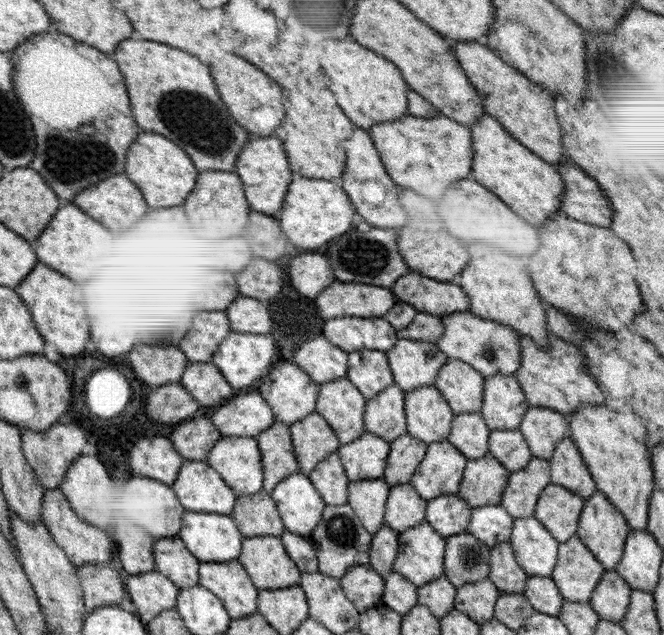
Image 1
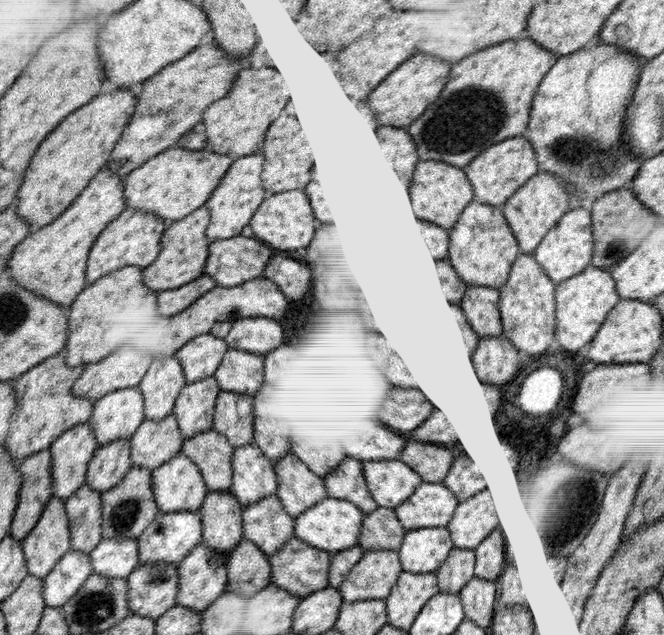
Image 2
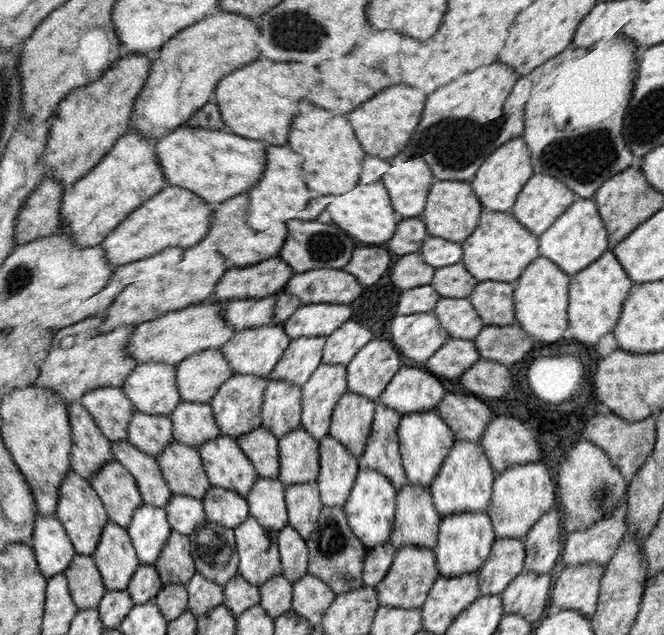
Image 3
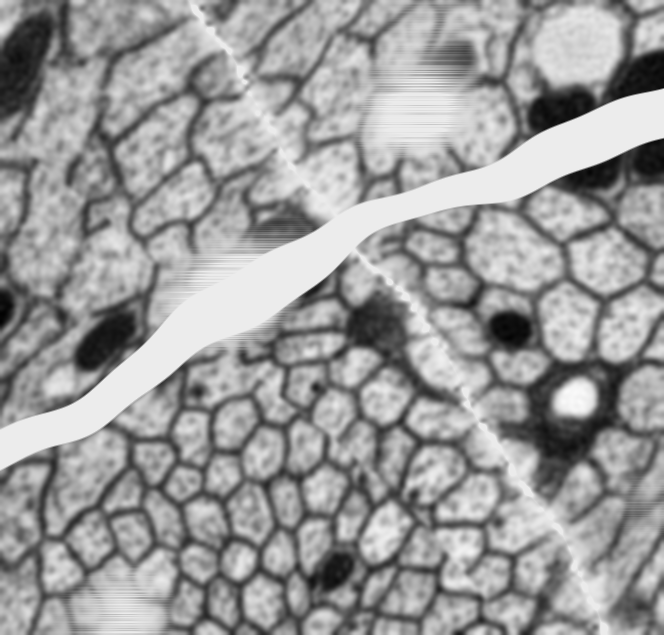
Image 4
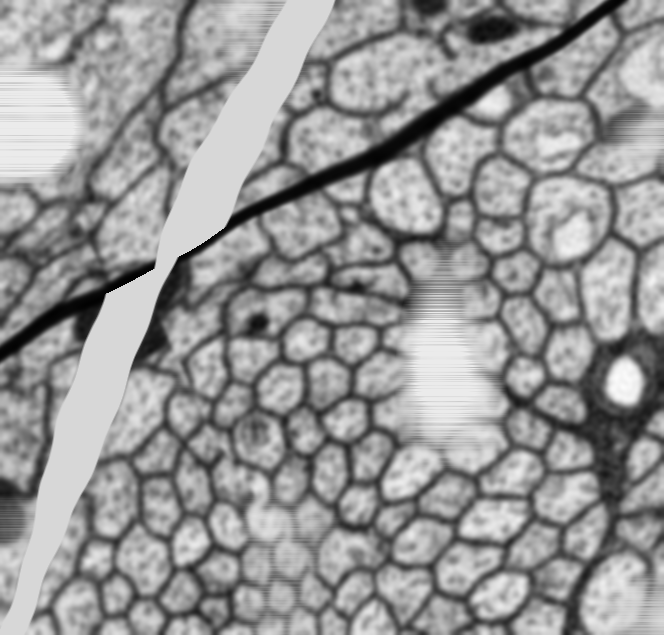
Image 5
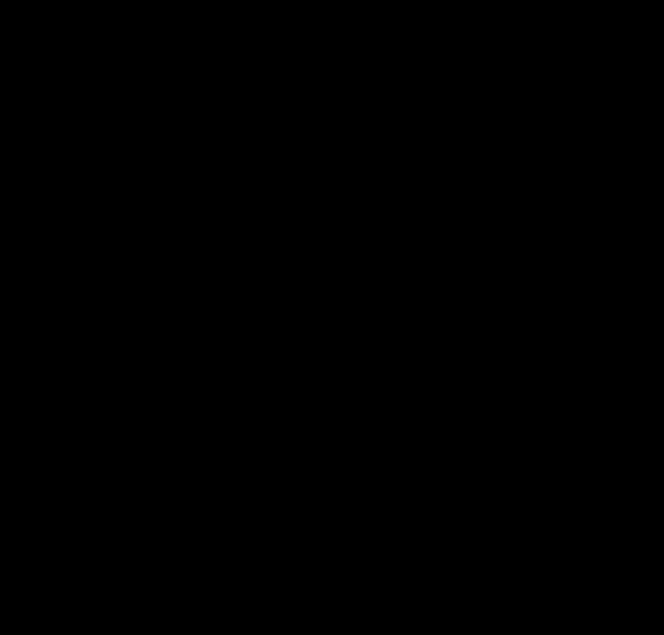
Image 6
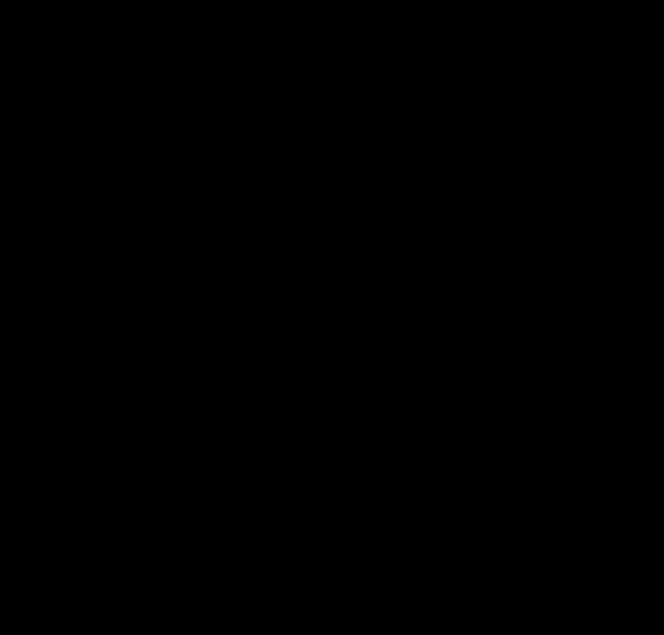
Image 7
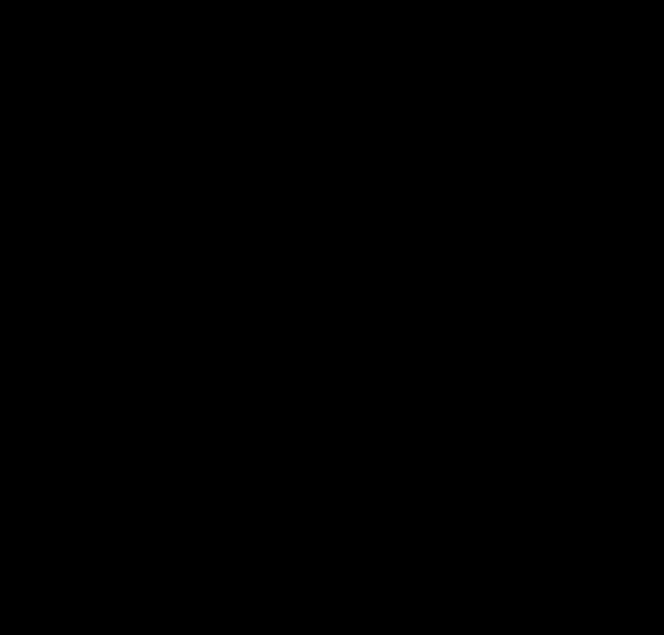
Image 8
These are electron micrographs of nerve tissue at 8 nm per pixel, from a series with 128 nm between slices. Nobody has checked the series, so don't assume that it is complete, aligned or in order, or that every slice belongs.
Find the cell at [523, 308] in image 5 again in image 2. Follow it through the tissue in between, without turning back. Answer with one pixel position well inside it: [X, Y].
[393, 359]

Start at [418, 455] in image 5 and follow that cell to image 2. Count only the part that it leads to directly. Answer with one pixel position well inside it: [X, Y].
[335, 527]

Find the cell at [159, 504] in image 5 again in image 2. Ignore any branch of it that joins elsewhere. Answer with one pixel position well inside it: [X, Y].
[48, 543]

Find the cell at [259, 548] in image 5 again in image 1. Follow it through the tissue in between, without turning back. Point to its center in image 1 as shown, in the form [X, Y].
[466, 560]

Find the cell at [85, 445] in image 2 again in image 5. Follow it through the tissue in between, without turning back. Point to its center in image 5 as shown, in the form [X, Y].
[185, 413]

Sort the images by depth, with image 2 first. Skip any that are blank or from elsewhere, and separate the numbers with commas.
2, 3, 1, 4, 5

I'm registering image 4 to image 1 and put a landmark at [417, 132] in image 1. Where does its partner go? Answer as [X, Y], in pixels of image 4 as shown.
[240, 115]

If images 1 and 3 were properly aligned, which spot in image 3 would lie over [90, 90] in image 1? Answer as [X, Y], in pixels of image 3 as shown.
[576, 83]

